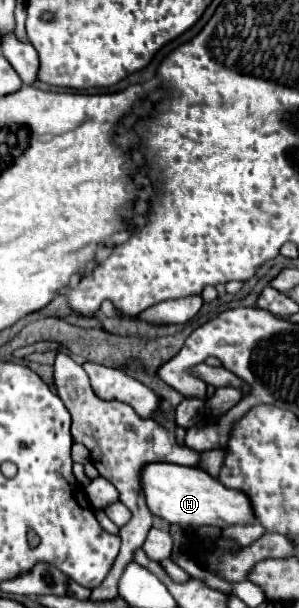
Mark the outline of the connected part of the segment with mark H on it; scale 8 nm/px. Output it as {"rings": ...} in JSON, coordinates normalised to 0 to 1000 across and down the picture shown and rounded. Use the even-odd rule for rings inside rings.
{"rings":[[[559,760],[498,763],[478,773],[478,806],[492,816],[492,832],[505,836],[512,849],[559,855],[565,862],[599,862],[619,872],[659,872],[672,865],[726,865],[746,872],[759,865],[853,859],[853,842],[819,809],[753,803],[726,786],[712,786],[679,770]]]}

